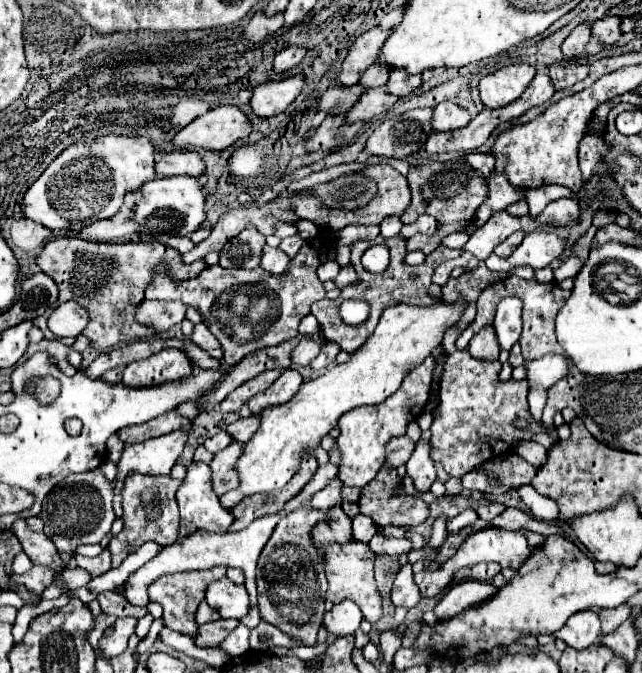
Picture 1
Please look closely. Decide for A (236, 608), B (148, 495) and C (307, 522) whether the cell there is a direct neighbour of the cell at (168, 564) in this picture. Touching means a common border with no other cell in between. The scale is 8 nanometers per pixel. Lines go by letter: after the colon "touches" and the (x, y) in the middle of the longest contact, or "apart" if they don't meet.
A: touches (249, 601)
B: touches (171, 543)
C: touches (259, 557)

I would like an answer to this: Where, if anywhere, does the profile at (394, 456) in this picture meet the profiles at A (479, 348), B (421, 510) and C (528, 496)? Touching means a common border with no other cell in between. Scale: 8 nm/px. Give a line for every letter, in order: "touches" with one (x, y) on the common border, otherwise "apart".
A: apart
B: touches (390, 466)
C: apart

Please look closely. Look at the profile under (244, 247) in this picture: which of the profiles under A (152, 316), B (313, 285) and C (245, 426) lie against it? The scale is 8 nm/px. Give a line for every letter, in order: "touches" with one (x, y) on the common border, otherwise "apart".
A: apart
B: touches (238, 268)
C: apart

